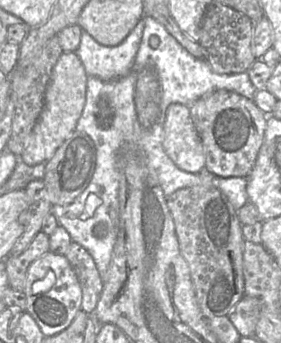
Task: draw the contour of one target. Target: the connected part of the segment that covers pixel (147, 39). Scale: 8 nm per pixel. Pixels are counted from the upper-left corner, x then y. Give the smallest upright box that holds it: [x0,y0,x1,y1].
[51,16,257,279]

